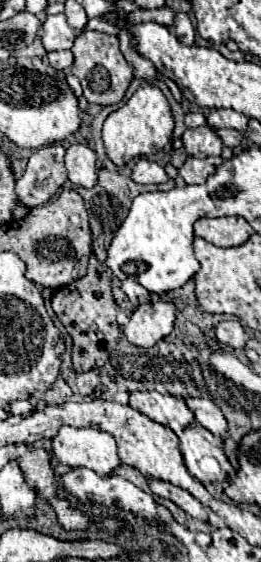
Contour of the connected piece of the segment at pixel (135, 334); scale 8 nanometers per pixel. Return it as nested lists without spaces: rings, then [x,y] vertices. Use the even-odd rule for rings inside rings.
[[[147,302],[141,304],[123,326],[127,340],[141,348],[151,348],[173,330],[175,306],[171,302]]]

